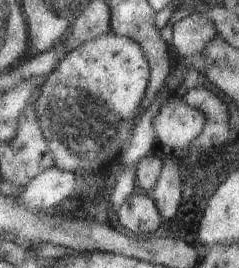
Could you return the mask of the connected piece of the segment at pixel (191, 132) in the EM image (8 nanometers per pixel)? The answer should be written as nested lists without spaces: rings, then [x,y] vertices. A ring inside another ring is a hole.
[[[174,92],[154,118],[157,145],[172,152],[193,146],[206,122],[204,112],[188,103],[183,93]]]

